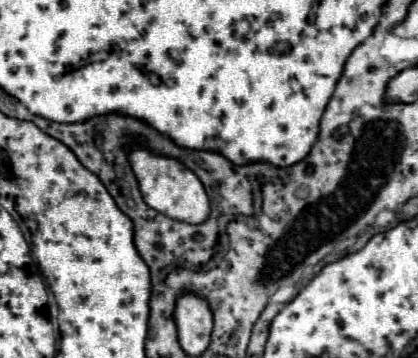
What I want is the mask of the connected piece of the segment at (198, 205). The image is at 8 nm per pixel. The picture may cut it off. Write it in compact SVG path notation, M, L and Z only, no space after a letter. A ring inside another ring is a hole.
M134 146L130 150L130 164L138 178L144 202L150 208L158 210L160 214L166 214L168 218L188 222L188 224L202 224L210 216L210 200L202 182L192 170L182 166L182 162L166 156L156 156L150 150Z

